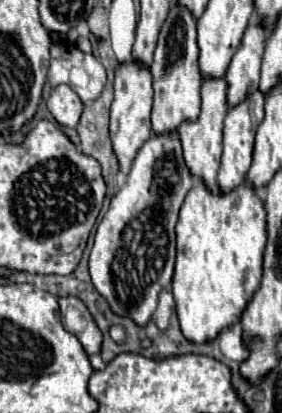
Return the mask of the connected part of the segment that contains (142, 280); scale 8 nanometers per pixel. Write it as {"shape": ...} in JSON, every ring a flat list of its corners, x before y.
{"shape":[[177,131,153,133,133,161,127,185,111,199,109,211,97,227,89,255,91,281,117,315,131,317,137,325,151,319,161,289,171,285,177,253,175,225,193,181,189,167,185,167]]}

